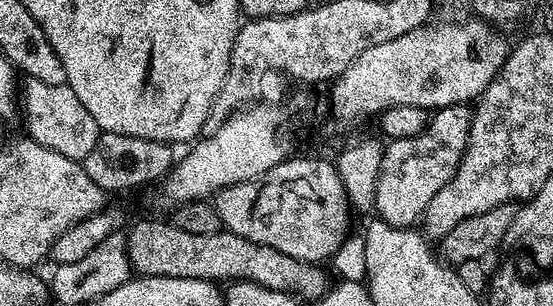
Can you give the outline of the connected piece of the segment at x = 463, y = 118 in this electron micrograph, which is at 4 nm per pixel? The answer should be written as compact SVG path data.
M465 104L445 106L428 119L424 132L390 141L384 147L373 207L378 219L395 229L409 228L422 221L429 202L433 202L437 190L441 190L441 186L453 178L465 154L471 129L471 113L472 109Z

